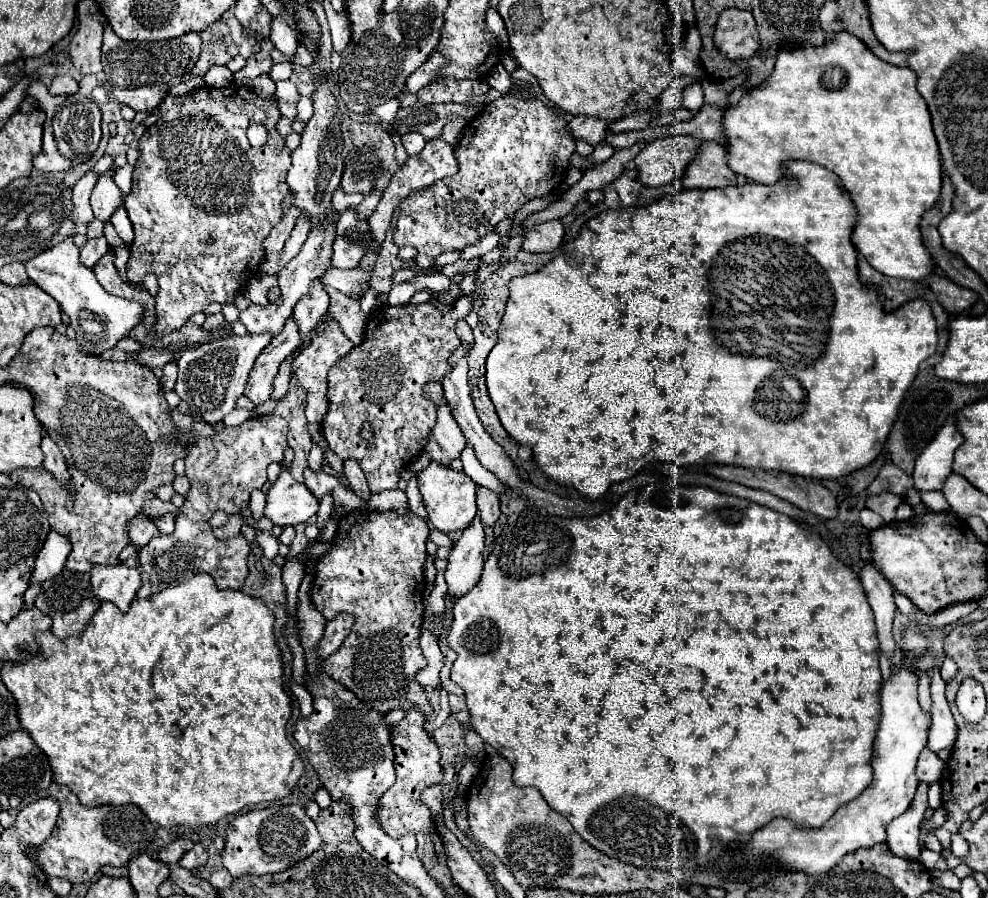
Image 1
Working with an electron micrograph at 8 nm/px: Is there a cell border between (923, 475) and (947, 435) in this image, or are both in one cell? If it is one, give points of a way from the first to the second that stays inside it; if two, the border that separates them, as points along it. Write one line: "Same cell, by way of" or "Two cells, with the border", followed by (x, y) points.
Same cell, by way of (932, 454)

